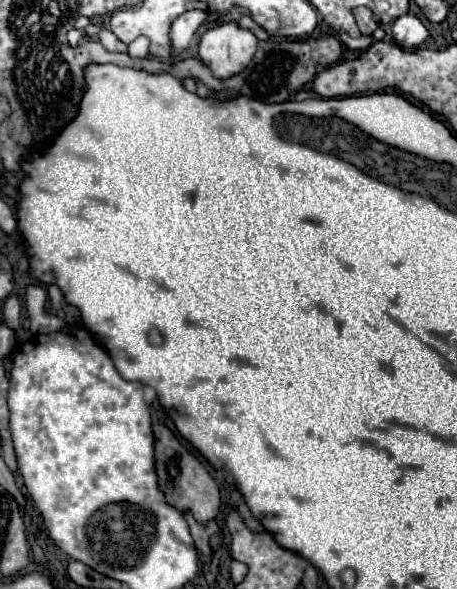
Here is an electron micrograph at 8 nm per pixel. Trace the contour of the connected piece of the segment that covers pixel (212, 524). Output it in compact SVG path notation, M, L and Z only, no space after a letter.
M190 513L184 515L186 521L190 523L190 533L194 537L194 543L196 543L196 549L205 556L211 556L212 550L209 545L209 538L214 532L218 532L219 527L215 520L209 521L206 525L198 525Z

